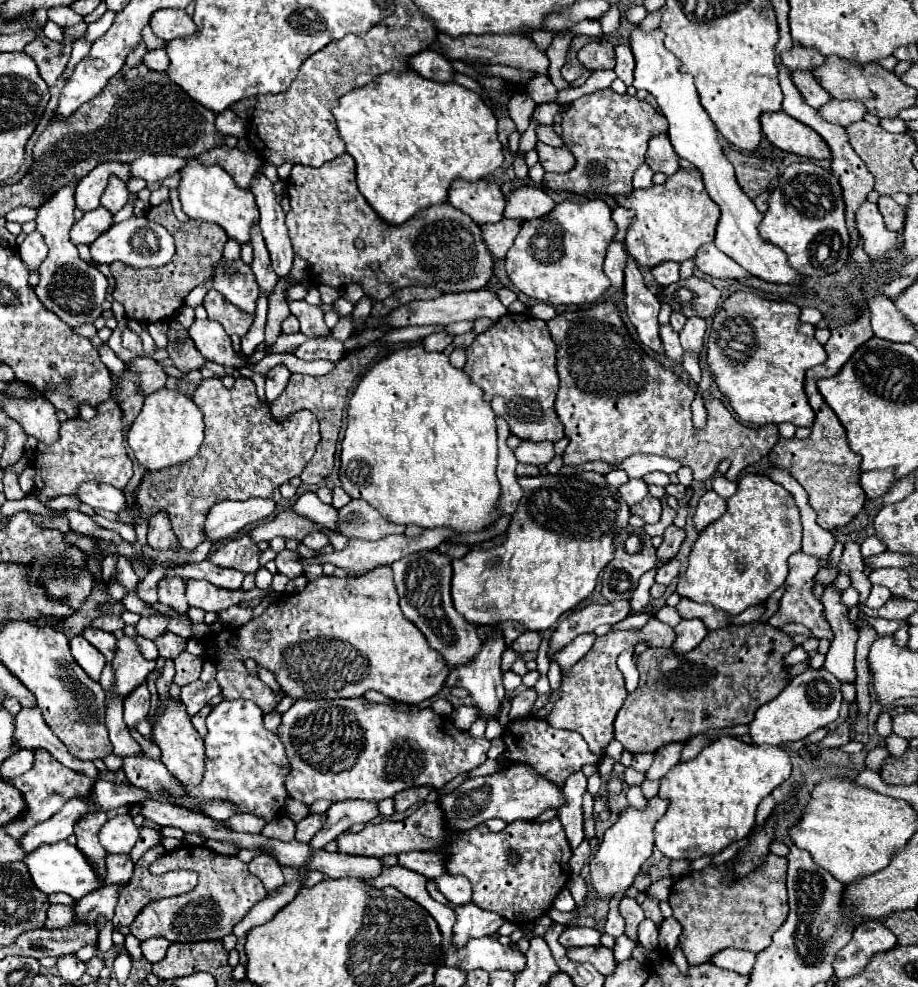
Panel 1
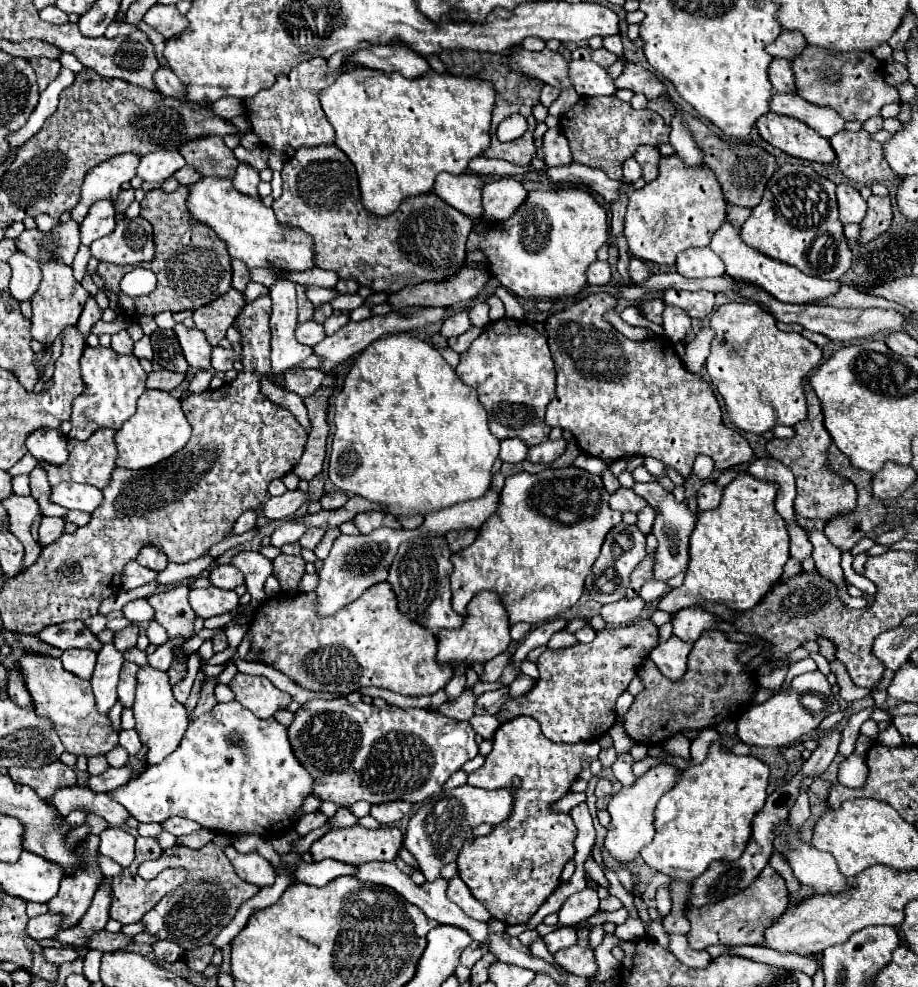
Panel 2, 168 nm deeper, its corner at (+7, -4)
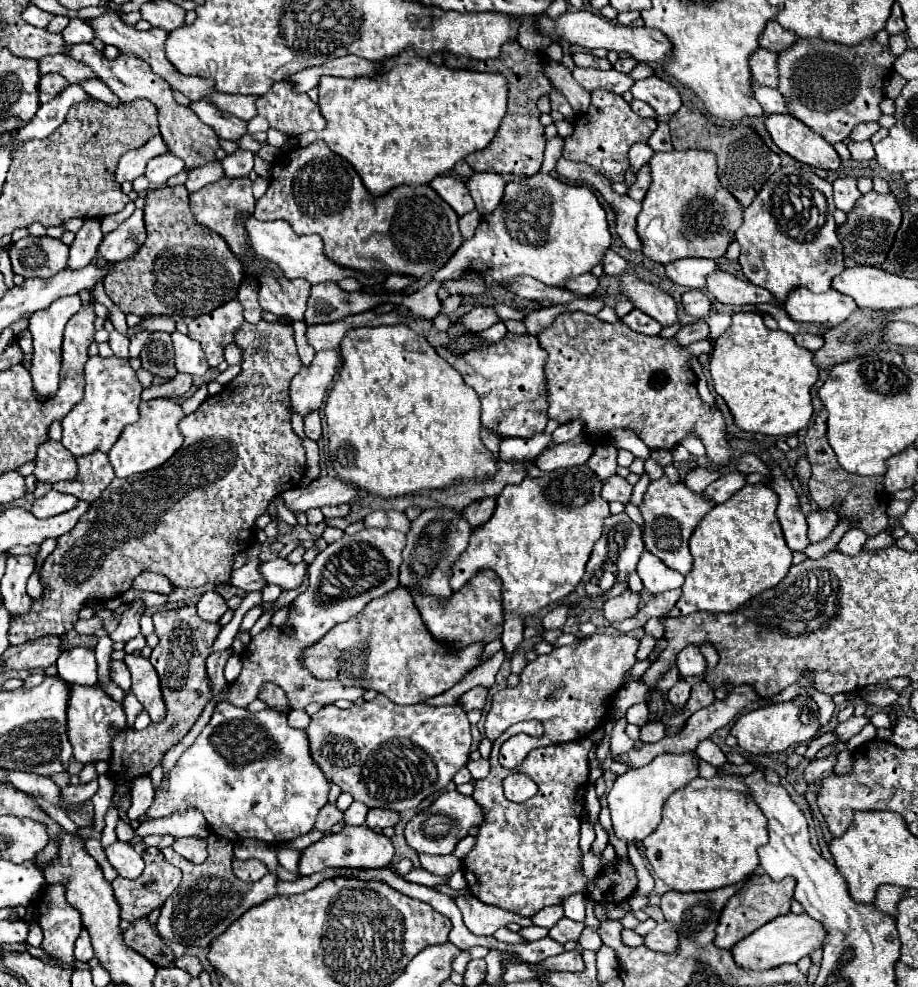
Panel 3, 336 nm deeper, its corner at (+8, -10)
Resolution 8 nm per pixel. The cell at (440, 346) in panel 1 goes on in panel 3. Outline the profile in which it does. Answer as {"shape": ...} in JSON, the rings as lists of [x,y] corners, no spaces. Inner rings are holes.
{"shape":[[[477,306],[477,308],[473,308],[471,312],[467,312],[461,322],[465,324],[465,330],[481,332],[481,330],[491,328],[491,326],[497,324],[499,320],[501,320],[501,318],[497,316],[497,312],[495,312],[493,306]]]}

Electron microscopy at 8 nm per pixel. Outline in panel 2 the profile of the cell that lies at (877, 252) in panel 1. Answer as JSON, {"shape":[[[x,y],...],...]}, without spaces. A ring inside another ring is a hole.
{"shape":[[[840,184],[836,194],[838,194],[838,206],[840,206],[840,222],[860,224],[866,214],[866,200],[860,196],[860,192],[848,184]]]}

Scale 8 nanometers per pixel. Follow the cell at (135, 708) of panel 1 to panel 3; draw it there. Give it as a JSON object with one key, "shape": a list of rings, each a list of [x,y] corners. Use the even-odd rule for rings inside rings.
{"shape":[[[111,660],[111,680],[117,682],[125,692],[131,690],[131,674],[129,674],[129,668],[125,668],[125,662],[119,662],[119,660]]]}

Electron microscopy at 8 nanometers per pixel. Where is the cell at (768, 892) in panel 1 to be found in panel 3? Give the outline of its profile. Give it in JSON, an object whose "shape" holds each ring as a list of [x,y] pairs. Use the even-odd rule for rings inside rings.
{"shape":[[[765,874],[751,876],[745,882],[745,886],[723,908],[723,914],[721,914],[721,920],[719,920],[719,926],[717,926],[715,946],[729,950],[729,948],[733,948],[733,944],[737,944],[737,940],[743,940],[751,932],[761,928],[765,922],[777,918],[779,914],[787,914],[789,906],[791,906],[791,900],[793,900],[795,884],[797,882],[793,878],[783,878],[783,880],[775,882]]]}

